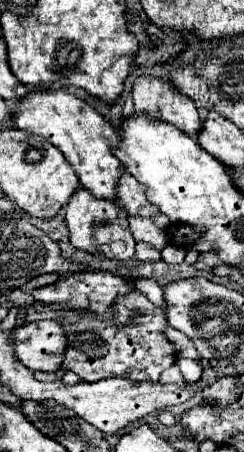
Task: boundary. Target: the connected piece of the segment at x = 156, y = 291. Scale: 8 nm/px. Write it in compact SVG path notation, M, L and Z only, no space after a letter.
M129 278L135 286L135 290L143 292L153 304L159 304L163 306L163 288L155 282L155 280L149 280L149 278Z

